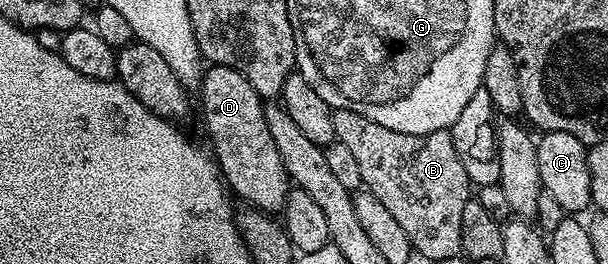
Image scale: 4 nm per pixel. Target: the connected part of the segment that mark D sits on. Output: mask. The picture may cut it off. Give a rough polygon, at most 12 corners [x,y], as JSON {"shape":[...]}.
{"shape":[[204,70],[201,117],[226,186],[265,214],[291,182],[263,98],[239,71]]}

